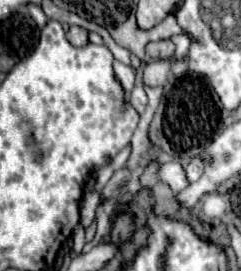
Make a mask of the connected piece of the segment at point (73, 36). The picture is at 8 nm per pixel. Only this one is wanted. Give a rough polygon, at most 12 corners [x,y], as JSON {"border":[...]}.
{"border":[[71,28],[67,40],[81,48],[89,44],[89,32],[85,28]]}

